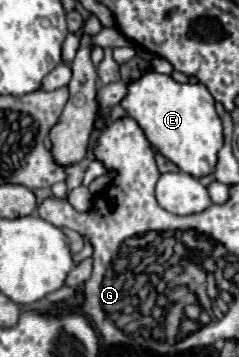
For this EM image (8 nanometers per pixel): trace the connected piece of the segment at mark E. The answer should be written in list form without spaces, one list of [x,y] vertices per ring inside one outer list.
[[[147,68],[141,78],[127,84],[127,96],[121,100],[121,108],[139,124],[149,144],[183,172],[191,176],[213,172],[217,152],[223,146],[223,124],[215,112],[213,96],[201,82],[181,84],[167,74]]]

